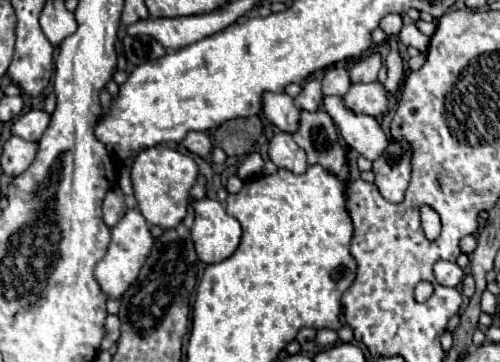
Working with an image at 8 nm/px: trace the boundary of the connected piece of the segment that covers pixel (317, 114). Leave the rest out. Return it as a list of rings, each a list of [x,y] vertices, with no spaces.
[[[301,111],[299,127],[293,133],[295,143],[307,153],[307,163],[319,163],[327,171],[339,175],[345,165],[345,151],[339,145],[339,135],[327,111]]]

